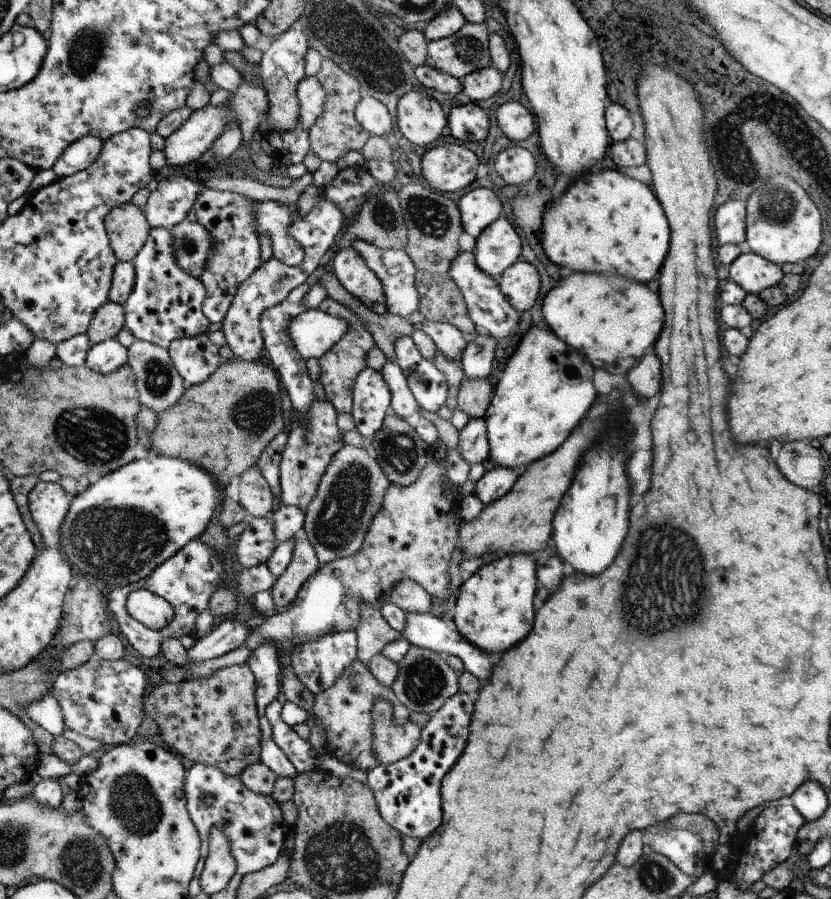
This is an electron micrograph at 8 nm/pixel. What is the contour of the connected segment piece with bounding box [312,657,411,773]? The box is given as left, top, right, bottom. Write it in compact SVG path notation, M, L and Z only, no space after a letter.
M358 657L342 672L342 676L334 686L315 695L312 712L314 712L314 718L324 728L326 755L366 773L377 765L376 756L372 750L372 742L374 742L372 708L374 708L376 700L380 698L386 698L392 704L395 724L403 725L408 722L411 714L408 708L396 698L396 694L390 688L384 688L384 684L380 684L380 680L376 680L371 669Z

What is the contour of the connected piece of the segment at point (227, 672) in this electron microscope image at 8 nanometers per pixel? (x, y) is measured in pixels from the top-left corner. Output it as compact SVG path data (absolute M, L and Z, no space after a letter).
M247 663L216 670L208 678L190 678L178 683L161 683L154 687L144 703L148 718L156 720L158 740L168 750L184 756L190 764L210 764L220 768L226 776L241 777L252 764L262 759L262 733L258 706L255 704L254 675Z

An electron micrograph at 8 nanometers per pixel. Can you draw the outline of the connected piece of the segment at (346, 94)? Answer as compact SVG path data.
M329 58L322 60L320 71L315 76L326 90L326 100L324 100L322 116L310 129L309 146L322 161L337 163L348 150L361 152L371 137L370 132L356 120L355 116L356 105L364 95L358 79L344 72L343 68Z

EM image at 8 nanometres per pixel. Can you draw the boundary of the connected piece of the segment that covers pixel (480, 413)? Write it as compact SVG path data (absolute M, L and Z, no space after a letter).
M462 378L458 388L457 408L466 412L469 418L483 418L491 405L492 386L488 378Z

